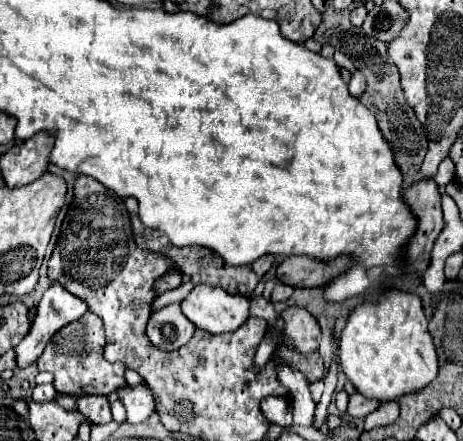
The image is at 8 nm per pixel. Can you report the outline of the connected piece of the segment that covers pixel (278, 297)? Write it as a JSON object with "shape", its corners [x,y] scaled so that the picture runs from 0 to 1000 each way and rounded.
{"shape":[[[596,646],[592,651],[592,664],[587,664],[587,687],[596,687],[596,683],[618,683],[618,678],[626,678],[626,669],[635,664],[635,651],[626,651],[626,646]]]}

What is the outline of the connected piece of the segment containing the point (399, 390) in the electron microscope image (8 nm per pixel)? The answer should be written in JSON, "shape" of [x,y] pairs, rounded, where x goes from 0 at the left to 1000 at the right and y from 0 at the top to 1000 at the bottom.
{"shape":[[[842,655],[816,687],[773,692],[756,710],[747,741],[734,760],[734,837],[760,864],[769,887],[821,914],[860,909],[881,891],[903,891],[916,878],[924,878],[946,855],[946,819],[933,760],[924,755],[924,723],[907,692],[907,673],[894,664],[868,664]]]}

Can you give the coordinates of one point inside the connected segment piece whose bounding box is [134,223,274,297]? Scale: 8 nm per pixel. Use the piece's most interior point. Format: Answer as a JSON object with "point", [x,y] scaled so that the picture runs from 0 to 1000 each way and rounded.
{"point":[438,603]}

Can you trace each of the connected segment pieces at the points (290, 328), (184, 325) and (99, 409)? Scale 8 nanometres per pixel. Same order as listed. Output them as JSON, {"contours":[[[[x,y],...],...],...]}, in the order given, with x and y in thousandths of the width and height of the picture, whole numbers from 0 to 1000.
{"contours":[[[[618,696],[605,714],[613,732],[613,764],[631,773],[639,796],[670,800],[687,791],[691,741],[687,728],[652,696]]],[[[380,683],[328,710],[315,741],[315,764],[333,787],[350,796],[376,796],[415,769],[419,746],[423,741],[397,719],[389,683]]],[[[212,896],[212,900],[173,900],[168,905],[168,932],[177,941],[190,946],[190,955],[199,964],[212,964],[212,959],[238,959],[242,955],[242,941],[238,941],[238,914],[225,896]]]]}

